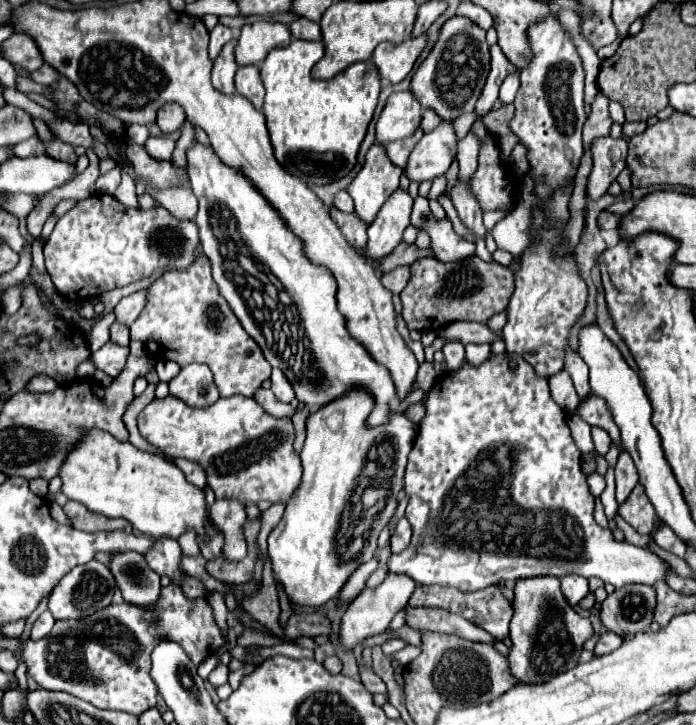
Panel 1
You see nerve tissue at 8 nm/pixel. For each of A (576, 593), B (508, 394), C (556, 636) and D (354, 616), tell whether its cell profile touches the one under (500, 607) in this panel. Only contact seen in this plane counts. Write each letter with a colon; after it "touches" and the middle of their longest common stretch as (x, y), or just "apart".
A: apart
B: touches (458, 587)
C: touches (511, 618)
D: touches (411, 594)

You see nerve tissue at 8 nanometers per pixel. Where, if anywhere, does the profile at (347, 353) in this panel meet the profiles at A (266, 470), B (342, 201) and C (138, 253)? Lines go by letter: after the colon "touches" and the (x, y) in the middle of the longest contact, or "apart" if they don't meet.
A: apart
B: apart
C: touches (198, 234)

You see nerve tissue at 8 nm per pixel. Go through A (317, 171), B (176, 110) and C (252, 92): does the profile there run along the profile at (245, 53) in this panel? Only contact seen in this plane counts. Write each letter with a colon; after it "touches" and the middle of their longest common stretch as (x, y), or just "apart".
A: touches (275, 48)
B: apart
C: touches (249, 64)

